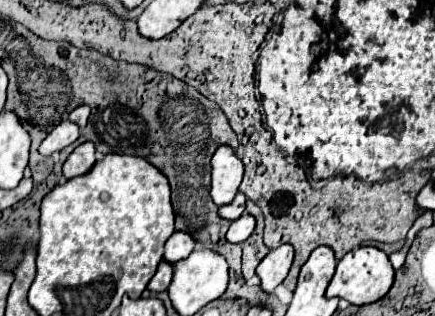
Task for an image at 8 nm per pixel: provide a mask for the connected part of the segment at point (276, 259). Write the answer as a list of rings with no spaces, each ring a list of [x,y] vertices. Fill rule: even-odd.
[[[286,243],[286,245],[280,245],[278,249],[272,249],[258,265],[256,269],[256,275],[262,279],[262,289],[266,293],[270,293],[272,289],[276,289],[288,275],[290,271],[290,265],[292,265],[292,259],[294,259],[294,249]]]

